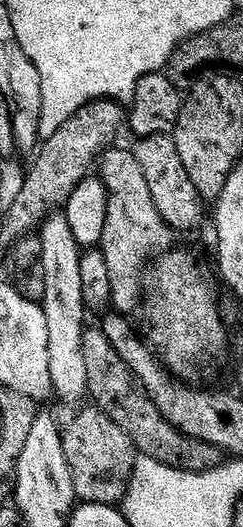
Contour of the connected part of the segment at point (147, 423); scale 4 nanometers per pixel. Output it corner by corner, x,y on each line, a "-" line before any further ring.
90,326
85,332
83,361
87,365
88,398
127,433
144,458
154,459
180,471
214,471
222,466
223,452
219,448
207,445
207,441
195,441
195,437
187,437
175,429
175,425
171,425
171,421
167,421
159,409
155,409
155,401
147,397
143,385
133,376
131,369
127,369
119,353
111,349
111,341
107,341
100,326

